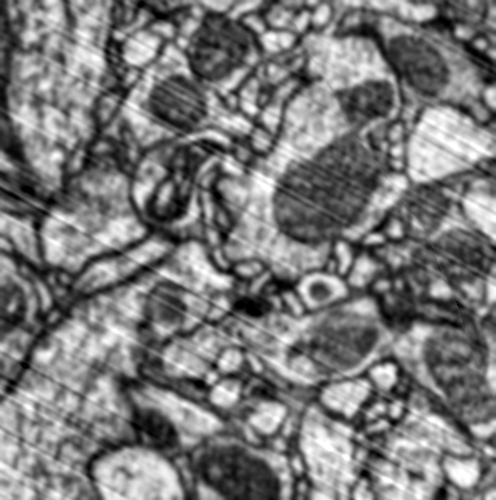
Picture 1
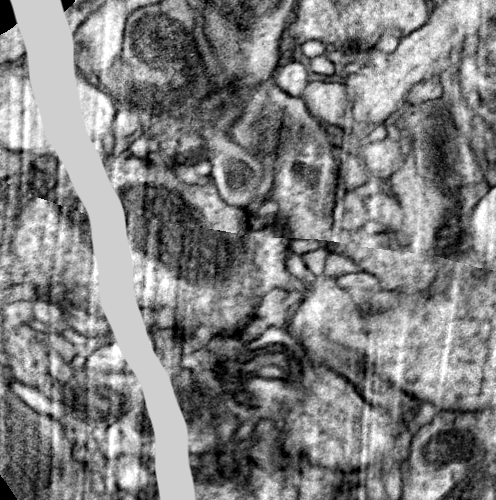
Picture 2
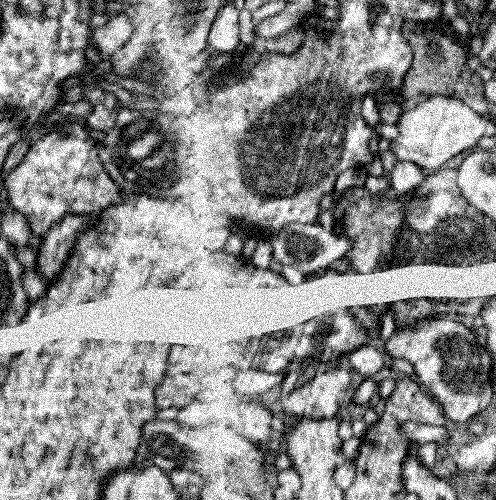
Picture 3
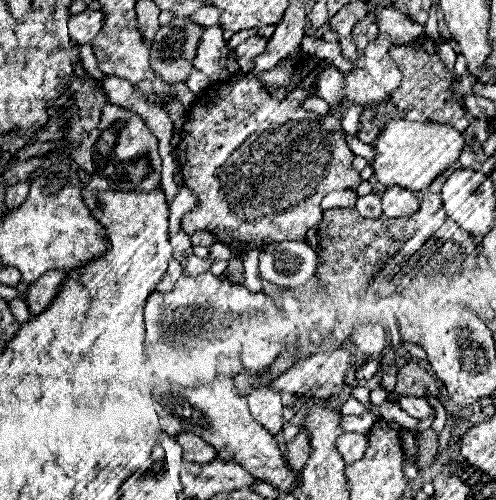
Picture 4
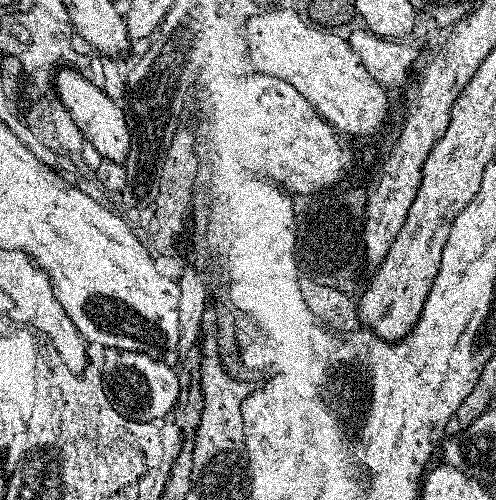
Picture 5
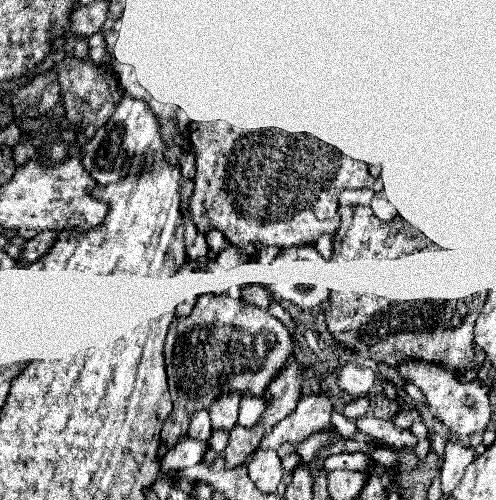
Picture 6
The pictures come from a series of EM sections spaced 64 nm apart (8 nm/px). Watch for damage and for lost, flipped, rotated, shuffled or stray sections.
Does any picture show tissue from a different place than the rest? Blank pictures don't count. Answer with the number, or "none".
5

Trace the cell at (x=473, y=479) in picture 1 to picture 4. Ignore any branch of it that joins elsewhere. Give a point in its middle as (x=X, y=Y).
(x=419, y=409)

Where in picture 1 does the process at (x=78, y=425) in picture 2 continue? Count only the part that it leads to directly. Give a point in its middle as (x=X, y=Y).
(x=190, y=27)

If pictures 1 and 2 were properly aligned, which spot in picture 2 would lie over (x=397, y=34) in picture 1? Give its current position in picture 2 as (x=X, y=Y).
(x=0, y=218)

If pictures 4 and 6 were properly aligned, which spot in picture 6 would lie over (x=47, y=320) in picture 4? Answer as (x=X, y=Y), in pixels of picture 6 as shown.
(x=49, y=264)

